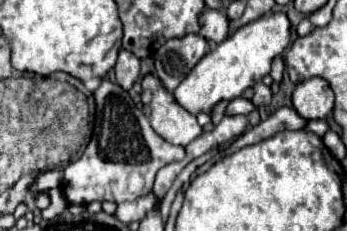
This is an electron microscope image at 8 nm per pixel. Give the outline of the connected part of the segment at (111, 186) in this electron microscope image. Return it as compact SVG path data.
M103 79L93 95L97 101L93 137L81 159L65 167L61 189L69 203L81 205L91 201L135 201L137 197L143 197L151 191L155 175L161 167L185 159L185 149L161 139L149 125L149 119L143 115L143 111L133 103L129 93L117 83Z

